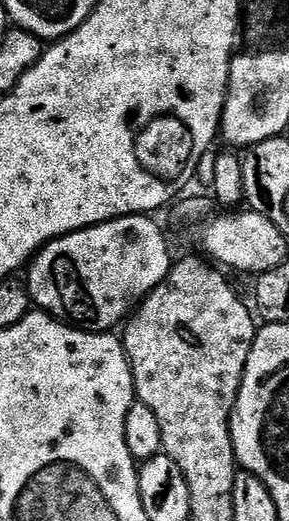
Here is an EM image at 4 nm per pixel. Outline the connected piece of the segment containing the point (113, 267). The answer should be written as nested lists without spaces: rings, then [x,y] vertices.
[[[145,213],[139,215],[124,215],[118,219],[108,219],[107,222],[100,223],[98,227],[88,227],[82,231],[76,231],[70,235],[65,235],[61,239],[51,240],[46,247],[41,248],[41,250],[33,256],[27,267],[27,272],[29,271],[29,275],[27,274],[29,296],[33,299],[33,307],[46,311],[46,313],[52,315],[54,319],[60,319],[62,323],[67,323],[87,331],[103,331],[109,333],[114,329],[120,328],[122,324],[130,318],[131,312],[140,307],[141,302],[163,282],[171,266],[171,258],[169,259],[169,243],[165,240],[165,235],[161,232],[160,225],[153,219],[156,218],[150,217]]]

